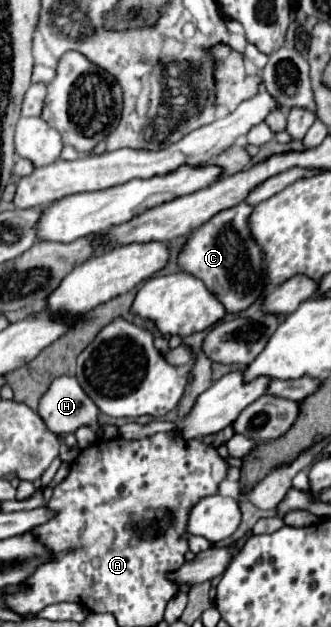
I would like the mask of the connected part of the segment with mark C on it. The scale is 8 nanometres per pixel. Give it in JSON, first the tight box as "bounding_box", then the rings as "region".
{"bounding_box":[179,203,265,313],"region":[[[239,203],[223,213],[217,213],[211,221],[207,221],[207,225],[201,225],[189,235],[189,241],[179,255],[181,269],[199,277],[229,313],[245,311],[259,299],[259,295],[263,295],[265,289],[263,257],[247,227],[251,209],[253,207],[249,203]]]}

